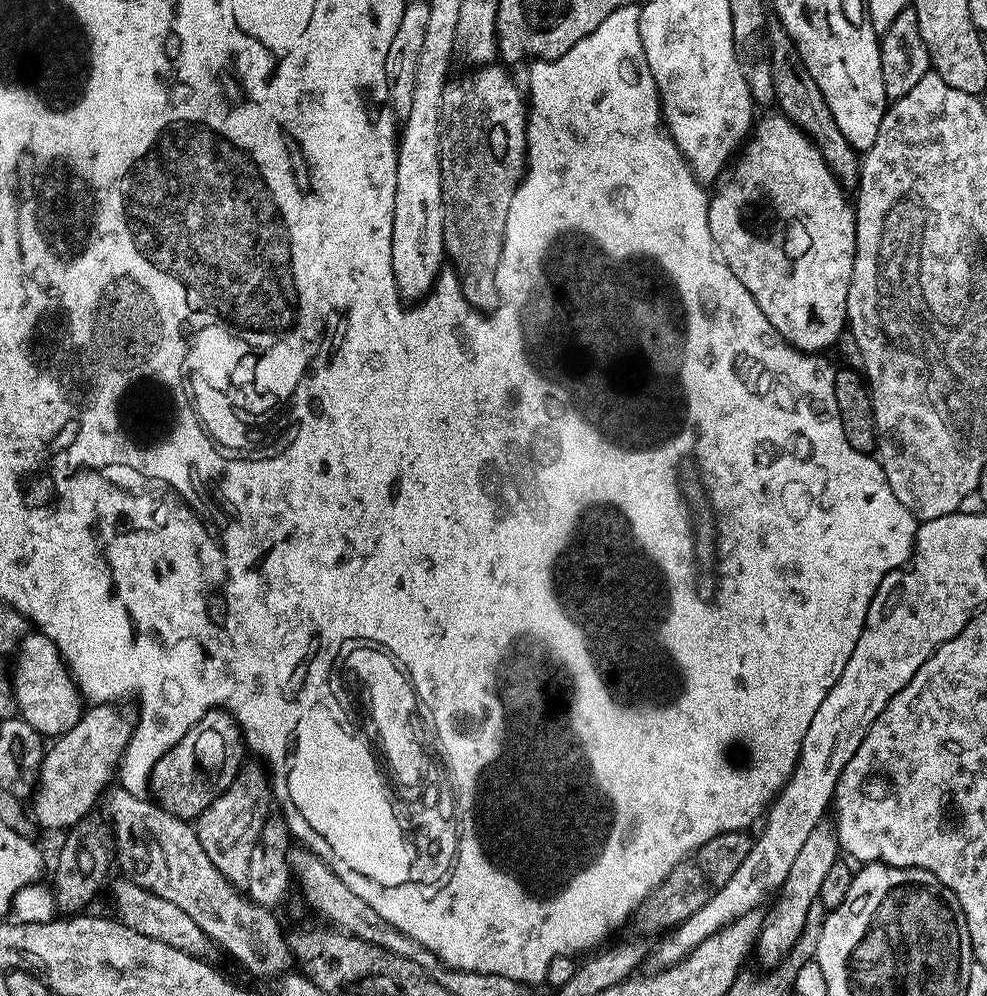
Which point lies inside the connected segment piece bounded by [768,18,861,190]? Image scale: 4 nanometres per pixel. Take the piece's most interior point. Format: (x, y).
(797, 95)

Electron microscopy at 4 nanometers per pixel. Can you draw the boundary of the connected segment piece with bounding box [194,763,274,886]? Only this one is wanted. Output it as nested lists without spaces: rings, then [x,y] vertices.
[[[259,763],[250,764],[241,767],[234,782],[230,782],[227,790],[198,817],[194,824],[198,842],[202,842],[202,850],[206,850],[206,858],[210,858],[210,862],[218,866],[220,873],[231,884],[237,886],[244,886],[247,882],[250,856],[260,840],[263,824],[270,817],[268,803],[271,805],[274,800],[269,773]]]

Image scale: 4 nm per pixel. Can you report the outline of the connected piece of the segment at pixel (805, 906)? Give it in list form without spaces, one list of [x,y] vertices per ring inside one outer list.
[[[828,822],[814,826],[814,831],[810,834],[810,838],[806,838],[806,843],[802,845],[794,866],[790,866],[790,874],[786,874],[786,882],[775,893],[771,901],[772,910],[768,916],[766,914],[763,917],[760,935],[756,937],[754,945],[755,955],[760,955],[762,963],[768,964],[767,966],[779,964],[784,959],[784,955],[792,949],[794,942],[798,942],[806,926],[806,914],[810,914],[810,906],[819,901],[822,881],[826,879],[830,866],[834,866],[840,855],[840,843],[836,841],[835,827]]]

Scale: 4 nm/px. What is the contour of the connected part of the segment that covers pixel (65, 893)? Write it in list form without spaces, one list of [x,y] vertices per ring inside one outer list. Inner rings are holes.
[[[82,819],[74,827],[67,829],[65,836],[68,837],[56,856],[56,869],[52,872],[50,887],[57,909],[64,914],[83,913],[87,909],[84,907],[95,898],[96,891],[103,886],[108,871],[114,868],[112,829],[103,819],[92,819]]]

